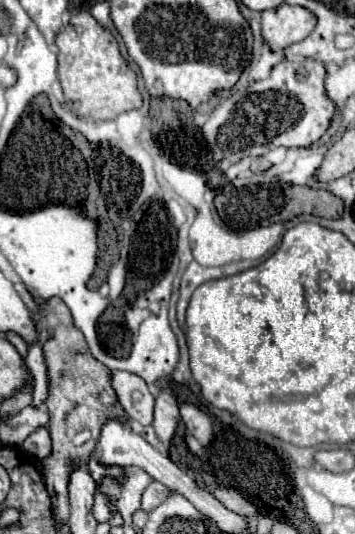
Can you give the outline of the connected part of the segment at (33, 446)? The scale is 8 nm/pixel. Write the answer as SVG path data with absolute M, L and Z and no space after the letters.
M38 428L34 434L30 434L26 438L26 442L22 444L22 450L36 460L44 460L48 454L52 454L52 438L50 438L48 430Z

